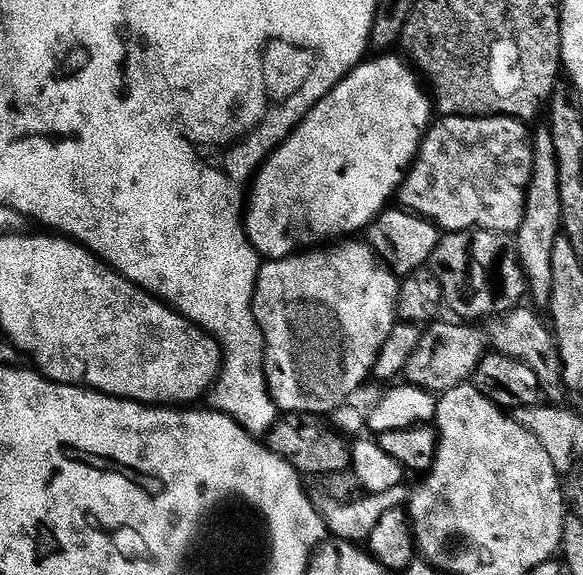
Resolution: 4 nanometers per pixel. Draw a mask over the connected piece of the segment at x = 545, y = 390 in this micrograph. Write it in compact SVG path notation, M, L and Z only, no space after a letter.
M519 305L506 312L505 315L493 316L485 324L484 331L488 336L489 346L499 355L507 355L528 365L528 369L536 373L536 381L540 381L540 389L547 400L561 400L558 398L564 395L564 384L558 341L554 338L553 330L548 326L547 320L543 316L542 320L533 306L526 306Z

